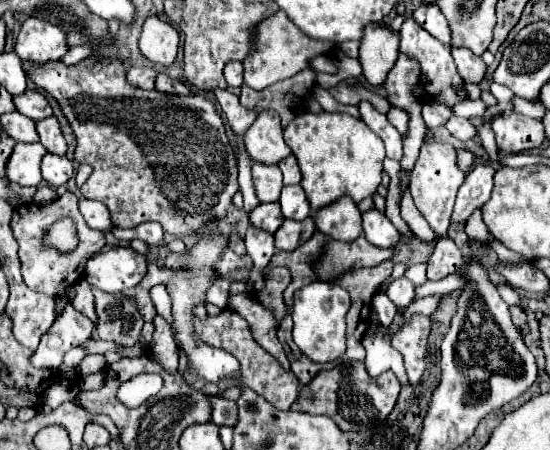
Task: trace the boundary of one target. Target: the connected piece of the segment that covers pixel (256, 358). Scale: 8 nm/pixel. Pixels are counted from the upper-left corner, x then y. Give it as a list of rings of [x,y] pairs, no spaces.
[[[227,309],[219,317],[209,317],[207,321],[197,321],[195,327],[197,327],[197,335],[205,343],[225,349],[239,359],[241,375],[243,375],[243,381],[247,387],[251,387],[257,395],[265,397],[277,409],[291,409],[291,405],[297,399],[297,387],[299,387],[297,377],[293,373],[285,373],[281,369],[281,365],[277,363],[277,359],[273,355],[269,355],[261,345],[255,343],[255,339],[251,337],[249,325],[243,317],[239,317],[235,311]]]

